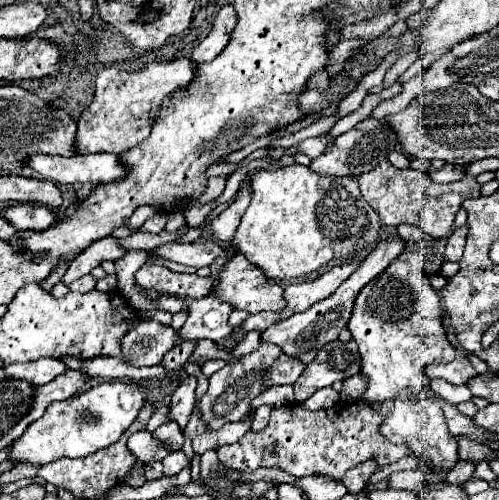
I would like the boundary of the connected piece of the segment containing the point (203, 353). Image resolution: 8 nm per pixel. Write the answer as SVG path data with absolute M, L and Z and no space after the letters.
M200 339L198 345L196 345L196 351L194 351L192 357L190 357L190 361L196 361L196 363L202 365L202 363L206 363L206 361L210 361L210 359L222 359L222 361L226 361L226 363L236 363L236 361L240 361L240 357L236 357L236 355L230 353L230 349L218 345L218 343L210 341L210 339Z

